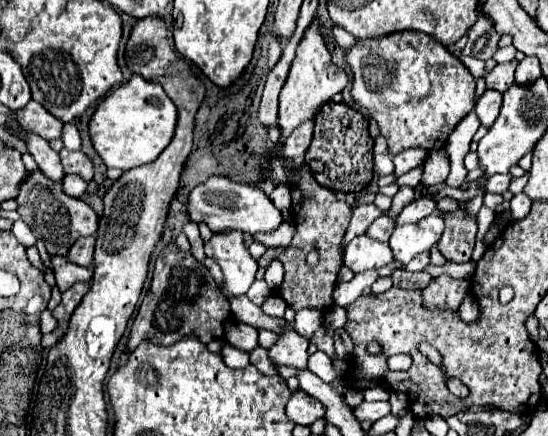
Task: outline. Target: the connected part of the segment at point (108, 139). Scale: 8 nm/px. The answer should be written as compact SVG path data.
M134 74L126 84L120 84L96 106L88 122L88 132L94 150L108 168L130 170L154 162L172 140L174 126L176 106L170 98L166 98L162 86Z

